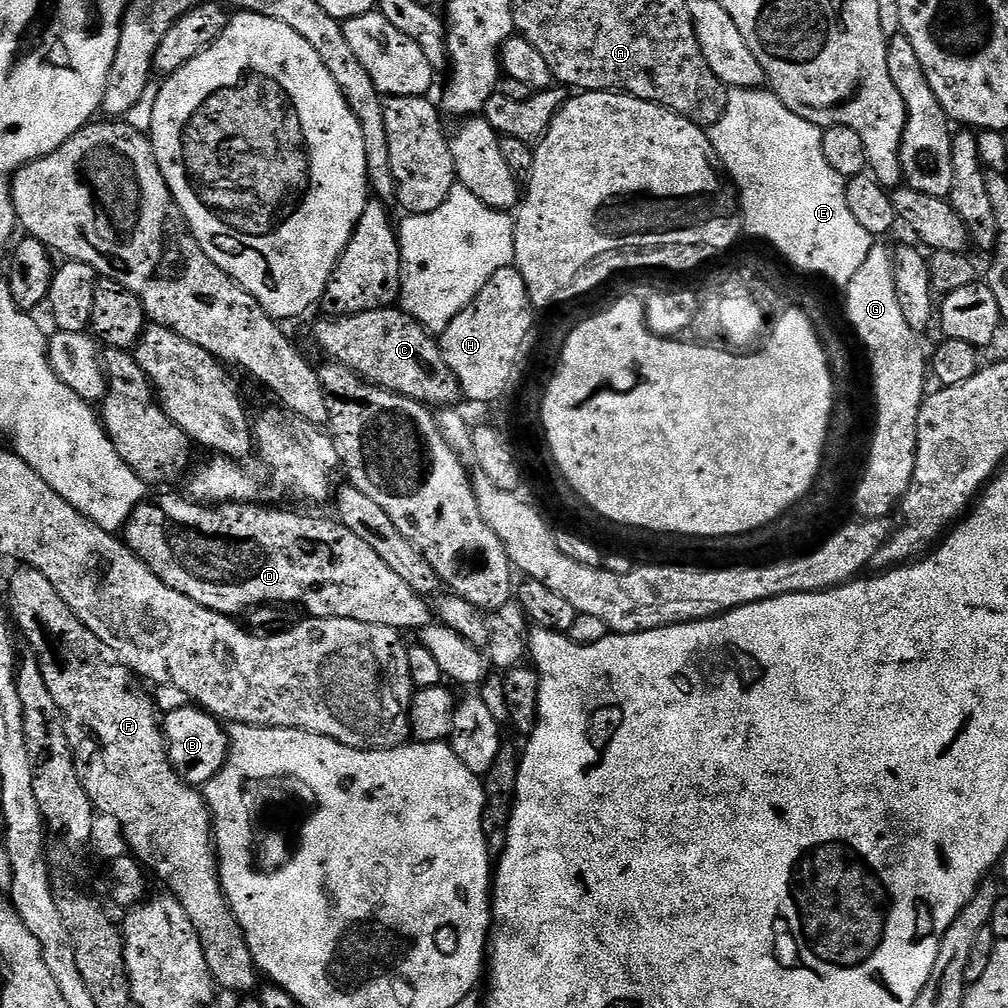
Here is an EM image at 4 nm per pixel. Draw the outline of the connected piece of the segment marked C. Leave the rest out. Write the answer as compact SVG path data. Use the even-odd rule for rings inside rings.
M399 306L375 308L362 314L320 320L312 328L316 344L329 361L354 370L364 380L409 396L429 406L456 406L462 400L458 378L446 366L437 337Z

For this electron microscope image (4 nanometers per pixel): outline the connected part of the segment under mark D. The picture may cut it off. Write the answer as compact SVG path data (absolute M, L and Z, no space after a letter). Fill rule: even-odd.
M181 494L181 496L156 496L154 498L152 496L137 505L130 514L128 523L122 529L122 539L138 559L146 562L146 566L150 566L150 570L154 574L158 574L158 578L162 578L162 582L166 586L186 594L194 602L219 612L221 616L236 618L241 615L239 612L246 611L245 613L247 613L249 610L255 610L261 606L301 604L308 611L305 613L309 617L318 620L322 618L350 618L354 622L390 626L397 630L405 630L404 628L419 630L433 623L434 612L430 607L429 601L425 597L418 595L410 586L406 586L406 582L402 582L402 578L398 578L398 574L394 574L394 570L390 570L390 566L386 566L386 562L382 562L382 558L378 558L378 554L374 554L374 550L370 550L370 546L366 546L366 542L362 542L362 538L356 537L355 534L350 534L350 530L346 530L344 524L337 522L335 519L332 519L333 521L315 520L312 516L299 516L296 512L283 512L280 508L259 508L260 506L256 502L246 504L201 504L184 494Z

